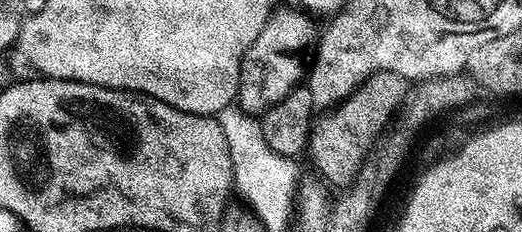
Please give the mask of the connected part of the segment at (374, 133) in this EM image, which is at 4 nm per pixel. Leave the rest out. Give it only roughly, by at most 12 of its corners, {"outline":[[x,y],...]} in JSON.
{"outline":[[372,74],[316,119],[314,168],[348,186],[406,101],[406,78]]}

